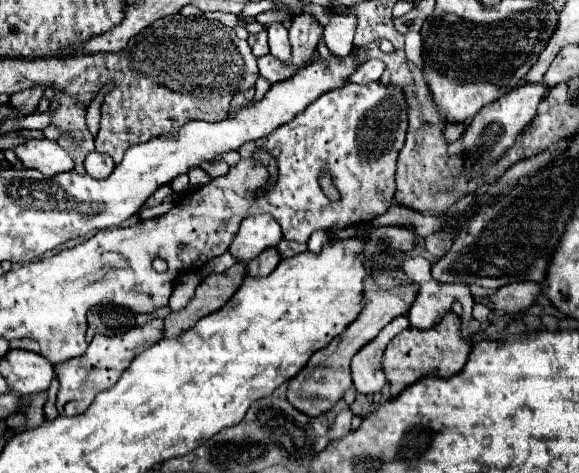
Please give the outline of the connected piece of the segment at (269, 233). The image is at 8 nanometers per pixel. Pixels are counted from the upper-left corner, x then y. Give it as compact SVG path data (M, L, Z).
M257 214L241 222L233 244L229 246L229 252L237 260L247 262L259 256L263 250L277 246L281 238L283 234L277 220L269 214Z

